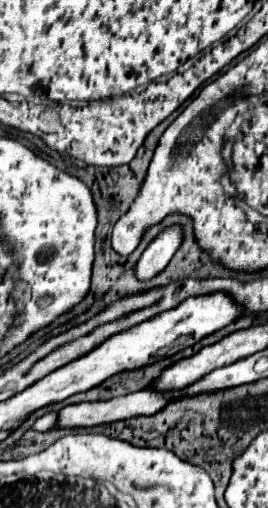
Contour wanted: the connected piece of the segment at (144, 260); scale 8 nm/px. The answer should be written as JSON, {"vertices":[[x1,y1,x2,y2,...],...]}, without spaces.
{"vertices":[[170,227,166,231,162,231,150,245,148,249,142,253,140,261,134,267,134,273,140,281,148,281,152,277,156,277,158,273,162,273,168,265,168,261,172,259,172,255,176,253,176,249,180,247,182,241,182,229,180,227]]}

